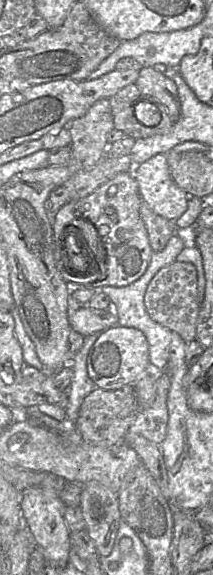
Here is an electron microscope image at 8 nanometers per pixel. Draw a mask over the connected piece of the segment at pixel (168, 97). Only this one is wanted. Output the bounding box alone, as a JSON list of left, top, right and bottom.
[135,67,180,122]

